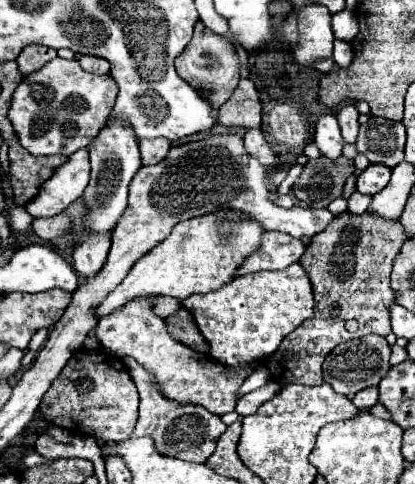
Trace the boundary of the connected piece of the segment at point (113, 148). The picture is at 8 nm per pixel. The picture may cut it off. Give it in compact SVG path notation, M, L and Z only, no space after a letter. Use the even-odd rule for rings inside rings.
M111 117L87 149L91 155L91 181L83 193L83 199L87 203L87 213L89 213L87 229L91 233L109 233L115 229L121 213L127 207L127 187L133 175L141 167L139 141L129 121L121 117Z

